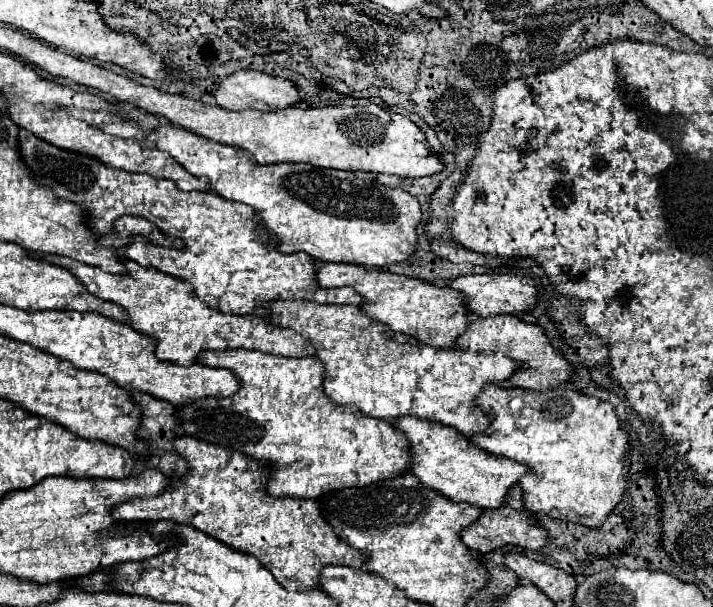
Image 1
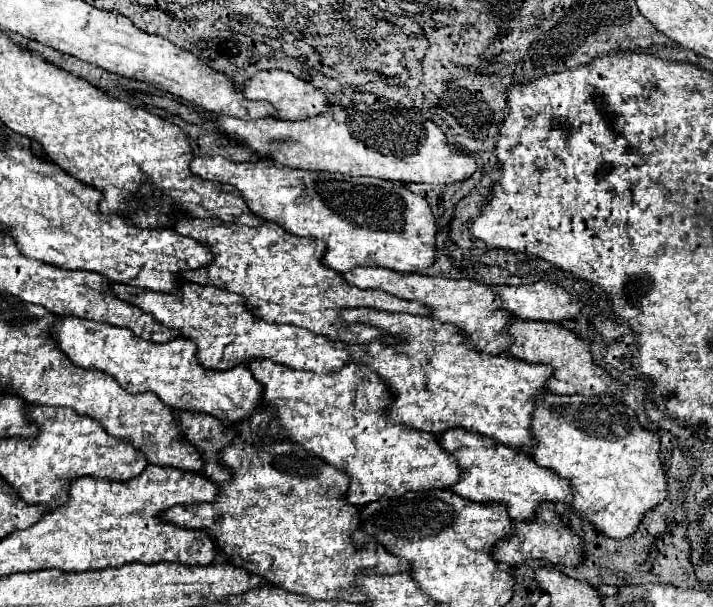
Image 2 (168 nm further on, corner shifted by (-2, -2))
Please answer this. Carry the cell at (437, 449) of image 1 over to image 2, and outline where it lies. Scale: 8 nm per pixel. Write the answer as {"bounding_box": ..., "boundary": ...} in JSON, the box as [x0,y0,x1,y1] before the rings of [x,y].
{"bounding_box":[437,429,571,521],"boundary":[[[449,429],[447,433],[439,433],[437,441],[451,457],[455,457],[457,465],[461,465],[459,481],[451,485],[451,491],[475,503],[503,503],[509,517],[515,521],[527,521],[533,517],[535,509],[543,501],[563,503],[571,497],[571,487],[565,479],[557,477],[551,469],[537,465],[529,455],[515,447],[507,447],[465,429]]]}

